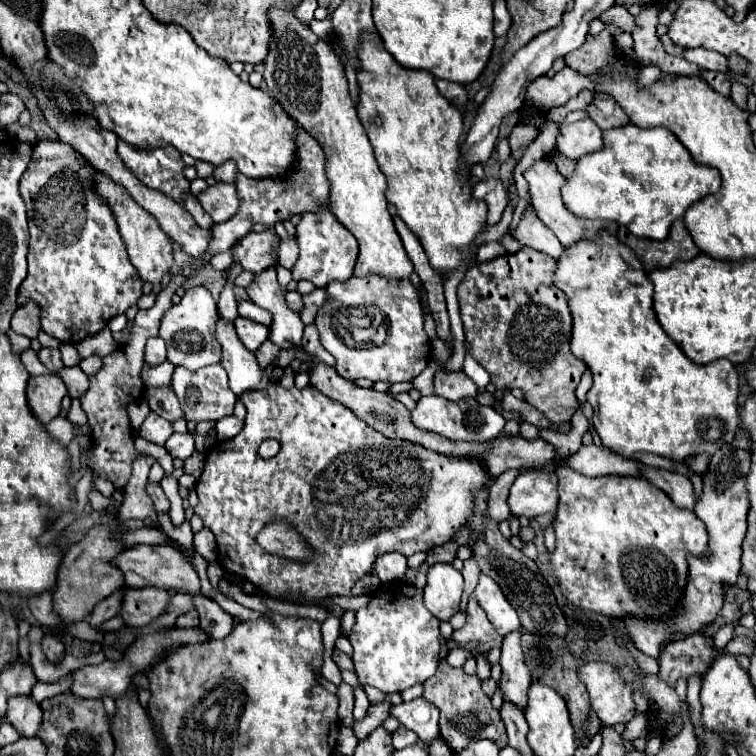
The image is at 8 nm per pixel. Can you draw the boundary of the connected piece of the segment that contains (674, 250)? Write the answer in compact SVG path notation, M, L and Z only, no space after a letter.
M682 219L674 221L666 241L634 237L626 227L620 227L618 239L638 255L648 273L660 267L670 267L674 261L690 261L700 253Z

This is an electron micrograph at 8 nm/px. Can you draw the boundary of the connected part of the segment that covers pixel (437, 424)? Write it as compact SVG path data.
M426 395L426 397L420 397L420 401L416 403L416 407L412 411L412 423L420 429L440 433L452 441L482 441L482 443L486 443L486 441L492 441L498 435L502 435L506 419L500 413L496 413L492 407L480 405L474 397L464 397L454 403L440 395Z

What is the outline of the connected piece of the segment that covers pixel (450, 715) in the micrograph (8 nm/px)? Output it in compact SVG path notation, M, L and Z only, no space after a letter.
M442 661L436 675L432 675L432 679L424 683L424 699L440 709L440 735L454 753L462 751L478 737L494 741L500 749L508 745L500 711L494 709L492 699L482 691L480 679L476 675L466 675L464 669L454 669L446 661Z

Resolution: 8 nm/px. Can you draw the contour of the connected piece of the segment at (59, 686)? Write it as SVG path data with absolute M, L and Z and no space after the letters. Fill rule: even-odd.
M70 675L62 677L58 683L36 683L34 689L32 689L32 699L34 699L36 703L42 703L42 701L48 699L48 697L56 697L56 695L64 693L64 691L68 689L68 683L70 683L68 677L70 677Z

